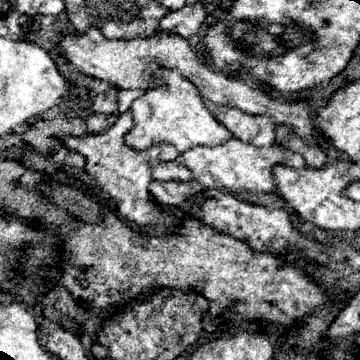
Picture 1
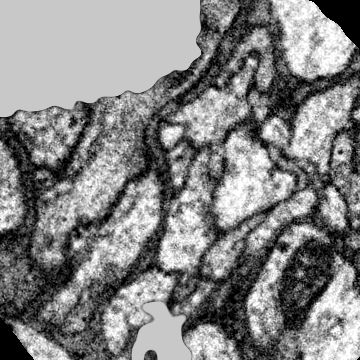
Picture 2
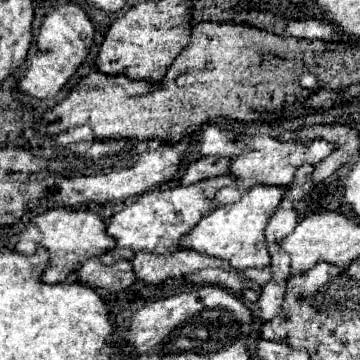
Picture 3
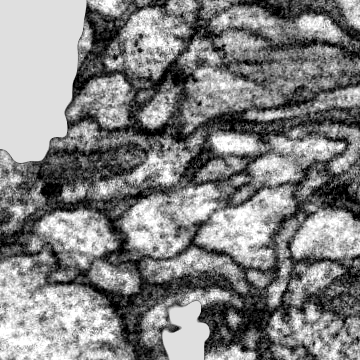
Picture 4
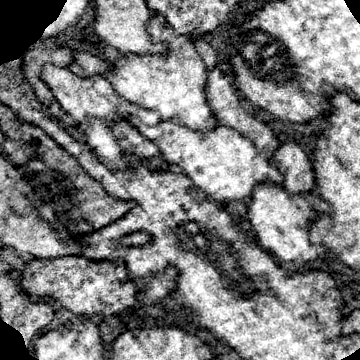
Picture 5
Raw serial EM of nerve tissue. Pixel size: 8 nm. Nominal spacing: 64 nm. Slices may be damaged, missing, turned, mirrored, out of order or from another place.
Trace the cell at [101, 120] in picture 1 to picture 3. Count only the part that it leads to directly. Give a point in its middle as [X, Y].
[301, 185]

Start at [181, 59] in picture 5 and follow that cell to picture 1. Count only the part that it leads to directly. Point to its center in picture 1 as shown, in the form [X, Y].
[175, 113]

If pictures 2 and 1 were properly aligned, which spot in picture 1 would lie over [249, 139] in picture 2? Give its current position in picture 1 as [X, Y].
[125, 122]

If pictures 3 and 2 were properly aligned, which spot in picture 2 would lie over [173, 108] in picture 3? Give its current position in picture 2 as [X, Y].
[123, 136]

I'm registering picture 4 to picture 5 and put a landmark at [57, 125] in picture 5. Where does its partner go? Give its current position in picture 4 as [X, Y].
[299, 116]

